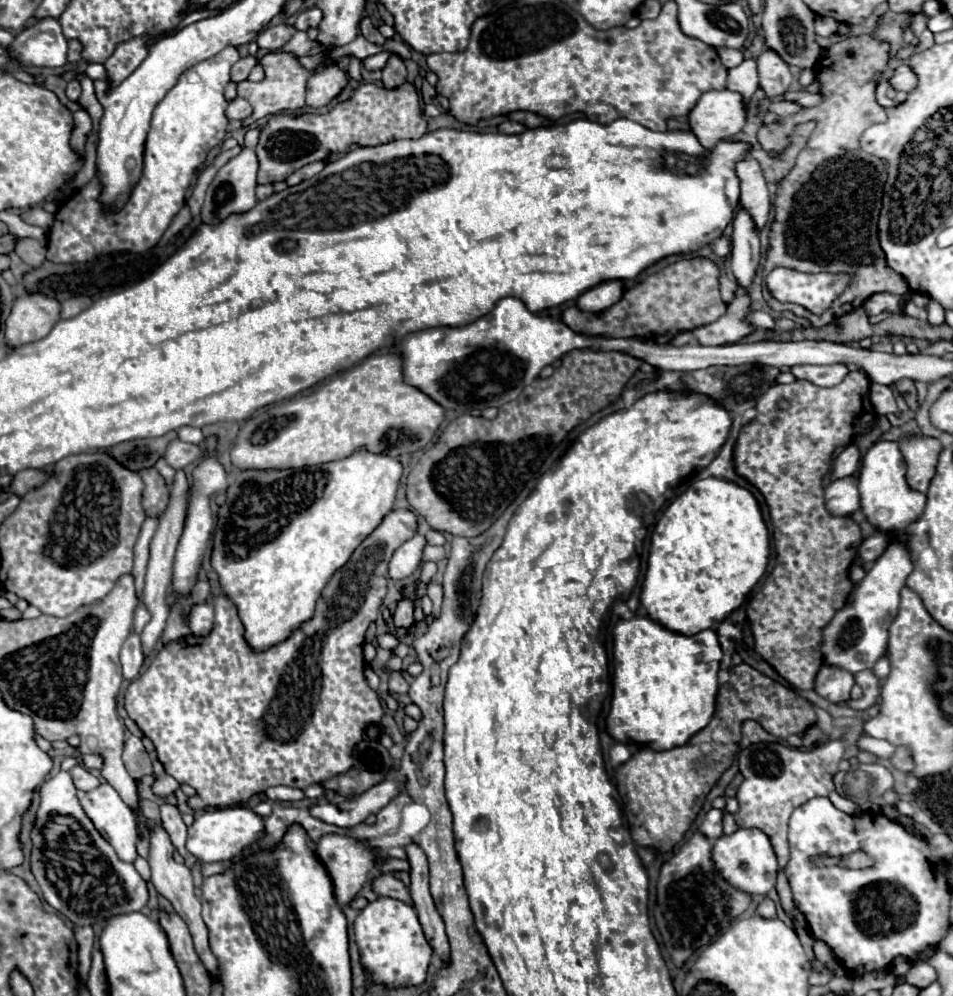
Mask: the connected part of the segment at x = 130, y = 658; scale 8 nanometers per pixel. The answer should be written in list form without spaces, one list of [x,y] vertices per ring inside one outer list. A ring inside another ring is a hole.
[[[131,631],[131,635],[123,643],[121,665],[123,665],[123,677],[127,681],[133,681],[139,675],[139,669],[143,665],[143,647],[141,647],[141,637],[135,631]]]

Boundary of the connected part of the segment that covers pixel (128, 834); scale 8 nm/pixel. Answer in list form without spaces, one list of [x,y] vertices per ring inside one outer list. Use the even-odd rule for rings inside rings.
[[[101,783],[81,799],[81,807],[95,823],[95,829],[113,845],[119,859],[133,863],[137,857],[135,843],[139,837],[137,821],[119,793],[109,783]]]

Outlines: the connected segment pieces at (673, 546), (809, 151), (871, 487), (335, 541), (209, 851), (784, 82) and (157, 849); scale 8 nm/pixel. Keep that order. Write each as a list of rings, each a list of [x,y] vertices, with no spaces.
[[[717,477],[695,481],[681,493],[657,521],[651,541],[641,605],[655,623],[681,635],[695,635],[697,631],[711,629],[739,609],[769,563],[769,531],[757,499],[747,489]]]
[[[861,35],[861,37],[847,37],[839,43],[835,43],[829,49],[827,59],[817,61],[815,73],[817,79],[821,81],[821,93],[825,95],[825,101],[817,107],[805,109],[803,119],[809,121],[813,119],[817,127],[813,129],[805,149],[799,153],[795,167],[783,177],[783,181],[777,185],[777,197],[775,197],[775,219],[769,227],[769,253],[765,261],[765,269],[771,271],[775,267],[791,267],[803,273],[819,273],[819,271],[849,271],[857,275],[857,281],[851,283],[845,291],[843,297],[837,297],[837,301],[829,307],[829,313],[823,315],[813,315],[803,307],[775,307],[771,309],[789,309],[799,317],[805,317],[811,321],[813,327],[825,327],[835,317],[841,317],[843,313],[857,309],[865,303],[867,297],[879,291],[903,295],[909,291],[909,285],[905,279],[889,269],[885,265],[883,251],[877,241],[877,217],[881,209],[881,195],[883,195],[883,185],[887,179],[885,163],[879,157],[869,157],[867,153],[861,151],[859,139],[861,133],[879,121],[885,121],[885,109],[875,103],[875,87],[881,71],[887,69],[887,59],[889,59],[889,45],[883,41],[877,41],[871,35]]]
[[[877,441],[865,453],[857,485],[861,493],[861,507],[867,521],[881,531],[895,531],[907,527],[909,523],[919,519],[925,507],[925,495],[919,491],[911,491],[905,481],[905,459],[901,459],[897,441]]]
[[[357,451],[351,457],[335,461],[335,463],[309,465],[309,467],[301,467],[301,469],[269,469],[269,471],[245,469],[245,471],[235,471],[235,475],[231,477],[231,483],[225,491],[227,503],[221,505],[219,513],[217,513],[217,529],[215,529],[215,535],[213,535],[211,565],[213,565],[215,573],[219,575],[221,591],[237,605],[239,619],[245,627],[245,641],[249,643],[249,647],[253,651],[267,651],[269,647],[275,647],[277,643],[283,643],[285,639],[289,639],[289,635],[293,635],[293,631],[297,631],[297,627],[301,627],[301,623],[313,619],[317,599],[321,597],[321,591],[325,589],[325,585],[329,583],[333,573],[349,561],[351,553],[361,545],[361,541],[393,509],[393,501],[395,501],[395,495],[397,495],[401,473],[403,473],[403,467],[397,459],[387,457],[387,455],[373,455],[373,453],[367,453],[367,451]]]
[[[225,807],[225,809],[211,809],[201,813],[195,823],[189,827],[187,835],[187,849],[201,861],[227,861],[237,855],[255,841],[265,837],[265,819],[257,815],[249,807]]]
[[[765,49],[759,59],[759,87],[763,89],[767,99],[775,99],[777,95],[783,95],[791,85],[791,71],[789,65],[781,61],[781,57],[775,51]]]
[[[151,829],[149,833],[151,837],[151,853],[149,853],[149,865],[151,865],[151,881],[155,885],[155,889],[171,901],[173,909],[177,915],[181,915],[181,919],[185,919],[189,931],[191,931],[191,937],[193,937],[193,943],[195,943],[195,951],[199,955],[199,959],[203,961],[205,969],[215,977],[219,979],[221,977],[221,971],[219,971],[219,963],[217,963],[217,957],[211,953],[209,949],[209,931],[201,919],[201,901],[195,897],[195,887],[193,887],[193,879],[191,879],[191,871],[181,865],[181,863],[175,863],[173,861],[173,851],[175,847],[171,845],[169,841],[169,835],[165,833],[165,829]]]

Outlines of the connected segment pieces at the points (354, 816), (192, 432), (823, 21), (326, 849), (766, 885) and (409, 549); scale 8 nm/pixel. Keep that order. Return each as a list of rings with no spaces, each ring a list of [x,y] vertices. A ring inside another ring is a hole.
[[[387,779],[375,787],[371,787],[369,791],[351,797],[339,805],[313,805],[311,807],[311,815],[337,825],[337,827],[357,827],[359,823],[363,823],[371,813],[377,813],[381,807],[385,807],[393,797],[397,795],[397,787],[395,781]]]
[[[179,427],[177,435],[181,441],[187,441],[187,443],[203,443],[205,441],[203,431],[197,427]]]
[[[819,17],[815,21],[815,33],[821,37],[831,37],[837,31],[837,21],[831,17]]]
[[[325,835],[317,841],[315,855],[317,855],[317,859],[321,859],[325,869],[329,871],[329,877],[333,879],[333,893],[335,893],[337,903],[347,905],[355,899],[359,889],[365,885],[367,875],[373,869],[375,851],[371,847],[365,847],[363,843],[351,839],[351,837],[345,837],[345,835]]]
[[[739,829],[733,835],[721,835],[713,843],[713,861],[733,887],[749,895],[767,895],[775,887],[779,863],[769,837],[761,829]],[[741,863],[745,863],[745,869],[741,869]]]
[[[415,535],[413,539],[405,541],[389,561],[389,577],[393,581],[411,577],[421,567],[421,555],[427,539],[423,535]]]

